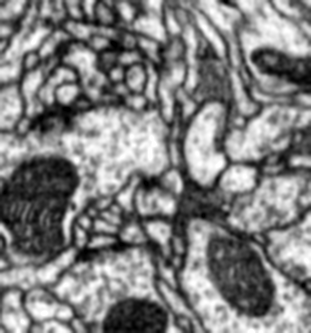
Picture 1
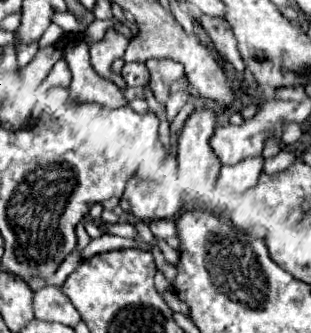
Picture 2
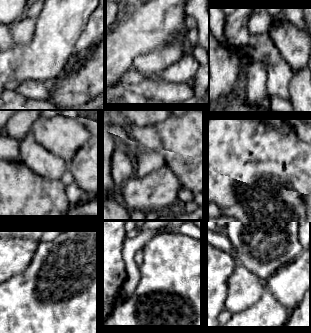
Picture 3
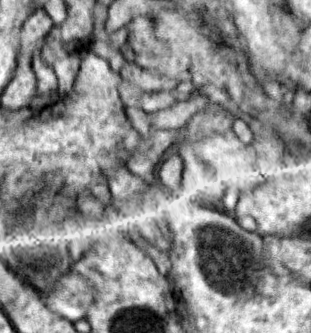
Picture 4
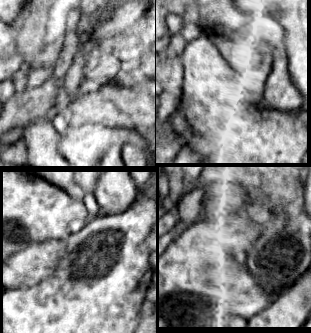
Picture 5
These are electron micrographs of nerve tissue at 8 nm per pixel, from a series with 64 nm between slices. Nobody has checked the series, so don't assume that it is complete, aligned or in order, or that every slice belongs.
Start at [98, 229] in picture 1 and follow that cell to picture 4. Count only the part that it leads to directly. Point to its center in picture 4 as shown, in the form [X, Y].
[150, 233]

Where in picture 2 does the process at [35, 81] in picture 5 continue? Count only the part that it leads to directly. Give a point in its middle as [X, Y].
[299, 94]

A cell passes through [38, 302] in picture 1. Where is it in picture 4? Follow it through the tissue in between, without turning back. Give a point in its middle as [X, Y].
[70, 299]

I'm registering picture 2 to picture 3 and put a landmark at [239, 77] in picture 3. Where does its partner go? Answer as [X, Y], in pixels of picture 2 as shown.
[81, 66]

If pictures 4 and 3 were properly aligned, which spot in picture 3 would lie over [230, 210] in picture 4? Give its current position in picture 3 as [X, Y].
[72, 202]

